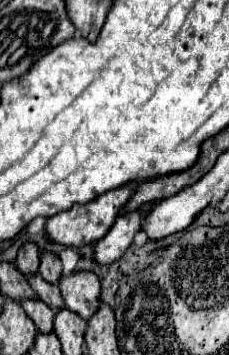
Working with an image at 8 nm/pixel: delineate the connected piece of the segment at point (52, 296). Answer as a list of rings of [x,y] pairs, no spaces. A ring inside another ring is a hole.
[[[39,272],[31,274],[29,282],[33,284],[33,290],[37,292],[37,296],[39,296],[39,298],[41,298],[41,300],[43,300],[47,306],[51,306],[55,312],[57,312],[59,308],[63,308],[63,298],[61,298],[59,286],[43,282],[43,276],[41,276]]]

